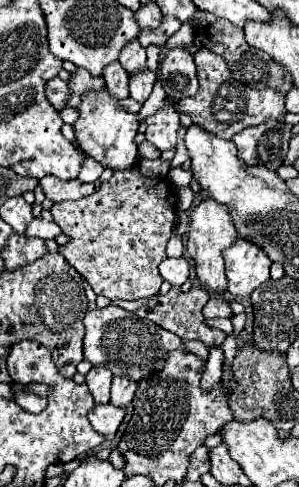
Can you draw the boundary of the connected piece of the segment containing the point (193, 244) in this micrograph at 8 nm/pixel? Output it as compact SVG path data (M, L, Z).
M204 199L198 207L190 213L190 229L188 229L188 241L186 249L188 255L196 263L196 277L210 293L224 293L226 291L226 273L224 273L224 257L222 251L234 245L236 241L236 229L230 221L228 207L216 203L214 199Z

